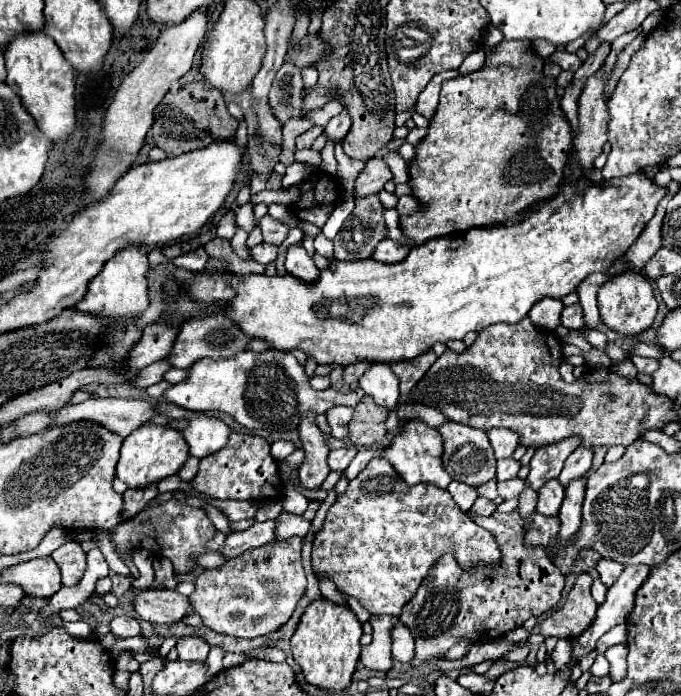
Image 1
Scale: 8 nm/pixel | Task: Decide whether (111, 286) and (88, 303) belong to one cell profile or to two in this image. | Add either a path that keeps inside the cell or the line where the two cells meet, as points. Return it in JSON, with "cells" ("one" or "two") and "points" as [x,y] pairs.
{"cells":"one","points":[[105,299]]}

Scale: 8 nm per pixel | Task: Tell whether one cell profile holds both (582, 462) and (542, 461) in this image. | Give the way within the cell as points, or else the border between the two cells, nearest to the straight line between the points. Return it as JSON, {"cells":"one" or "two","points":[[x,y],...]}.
{"cells":"two","points":[[557,479],[559,477],[559,474],[561,473],[561,470],[563,469],[565,460],[580,445]]}

